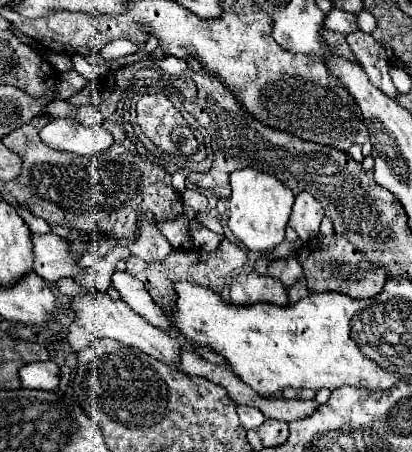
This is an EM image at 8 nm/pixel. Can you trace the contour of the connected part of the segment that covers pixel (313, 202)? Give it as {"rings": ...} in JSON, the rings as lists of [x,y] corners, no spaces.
{"rings":[[[306,191],[296,195],[288,225],[296,229],[296,233],[302,241],[308,241],[318,235],[318,227],[320,227],[322,219],[324,219],[324,209],[318,199],[314,199]]]}

